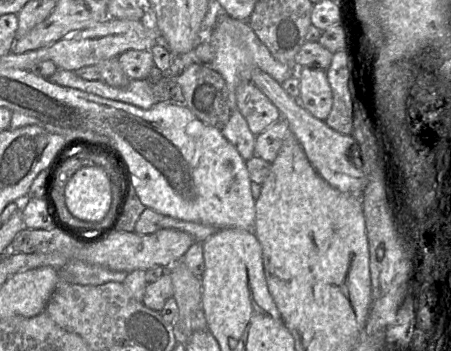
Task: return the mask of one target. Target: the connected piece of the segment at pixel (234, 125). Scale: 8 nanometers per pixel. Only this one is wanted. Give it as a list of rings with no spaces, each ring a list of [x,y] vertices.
[[[238,109],[231,111],[229,121],[221,133],[236,148],[244,160],[255,156],[256,136],[250,131],[245,118]]]

